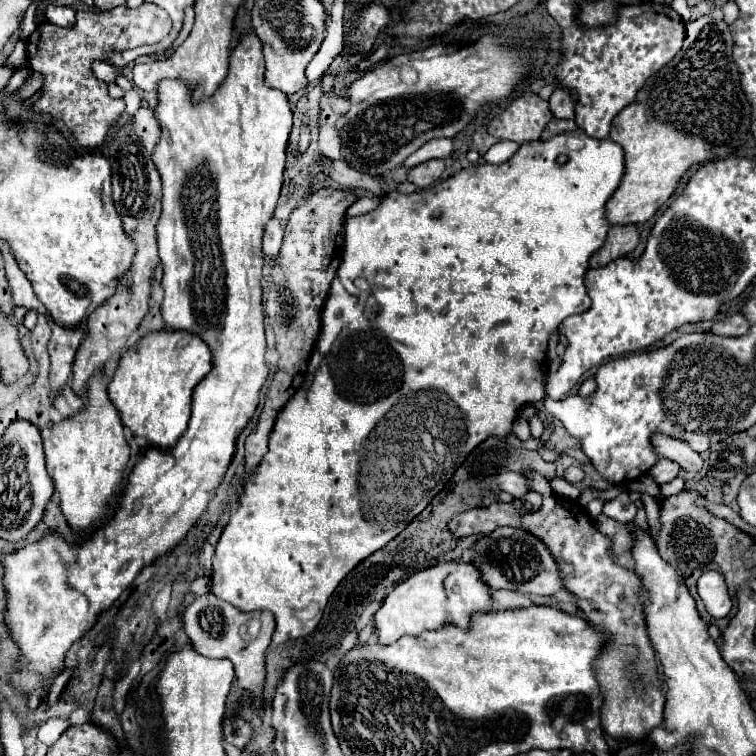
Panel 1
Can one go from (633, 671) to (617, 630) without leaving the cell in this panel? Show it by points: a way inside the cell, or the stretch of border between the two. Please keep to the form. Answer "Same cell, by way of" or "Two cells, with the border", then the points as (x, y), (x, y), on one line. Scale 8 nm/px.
Same cell, by way of (617, 651)

